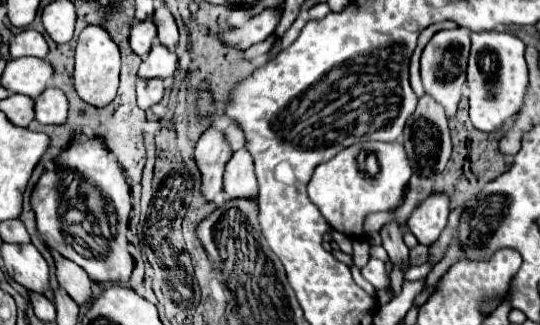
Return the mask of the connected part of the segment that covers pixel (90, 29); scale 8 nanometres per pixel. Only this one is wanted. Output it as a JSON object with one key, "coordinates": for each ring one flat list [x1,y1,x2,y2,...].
{"coordinates":[[87,25,77,39,75,53,75,87,79,97,95,107,105,107,107,103,111,103,119,85,119,67,121,53,113,43,109,31,103,25]]}

